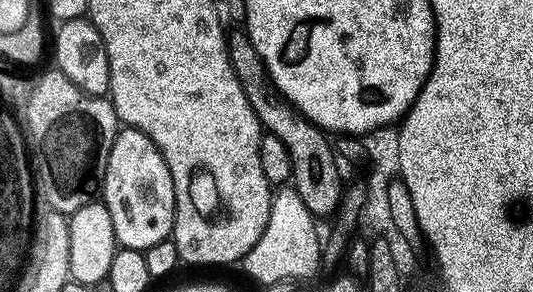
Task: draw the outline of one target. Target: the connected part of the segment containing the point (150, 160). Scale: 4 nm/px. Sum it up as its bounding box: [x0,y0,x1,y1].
[103,128,177,252]

